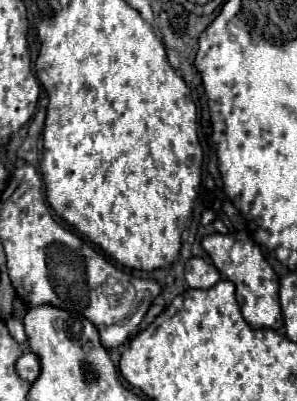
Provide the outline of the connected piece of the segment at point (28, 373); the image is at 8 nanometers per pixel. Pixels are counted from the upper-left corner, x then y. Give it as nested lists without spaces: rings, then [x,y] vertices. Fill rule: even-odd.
[[[25,350],[21,358],[17,358],[17,374],[27,382],[33,382],[39,376],[39,358],[33,352]]]

